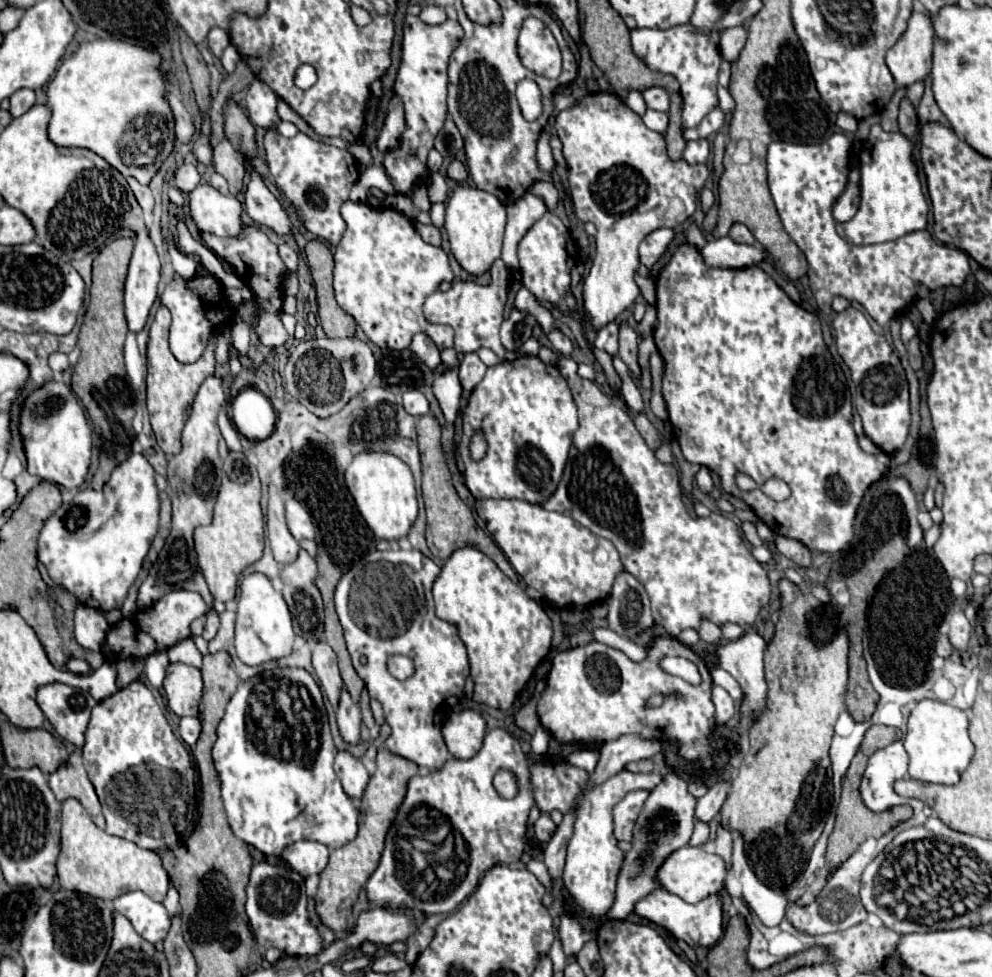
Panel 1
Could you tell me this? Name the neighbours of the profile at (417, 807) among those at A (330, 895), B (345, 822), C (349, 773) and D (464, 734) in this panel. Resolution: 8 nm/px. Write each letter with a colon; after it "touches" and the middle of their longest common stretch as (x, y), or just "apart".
A: touches (390, 826)
B: apart
C: apart
D: touches (474, 754)

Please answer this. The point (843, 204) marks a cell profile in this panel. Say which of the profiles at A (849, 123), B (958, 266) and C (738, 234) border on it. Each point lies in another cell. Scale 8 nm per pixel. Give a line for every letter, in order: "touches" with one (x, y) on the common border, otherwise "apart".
A: apart
B: touches (839, 195)
C: apart

